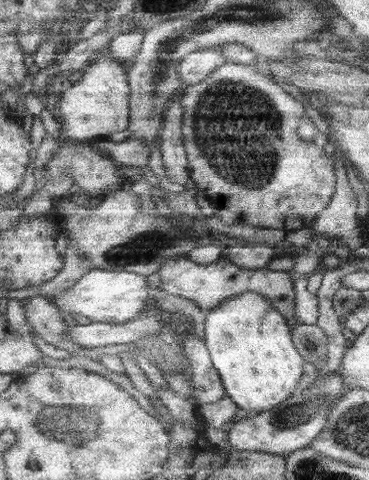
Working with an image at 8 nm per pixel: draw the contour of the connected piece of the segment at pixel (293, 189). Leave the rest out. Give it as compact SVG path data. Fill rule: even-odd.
M230 61L224 66L219 66L218 70L215 70L208 80L198 85L185 86L180 94L180 101L183 102L185 108L185 145L189 153L192 178L198 188L205 192L213 206L220 209L229 209L230 212L240 214L240 216L242 216L242 222L253 227L259 226L266 229L285 231L313 228L316 220L320 218L321 212L330 206L334 195L337 194L338 172L334 170L337 166L332 162L332 156L328 156L328 152L326 152L325 149L320 148L320 146L314 144L314 142L304 140L304 138L298 134L300 122L302 122L302 118L306 116L306 108L304 108L304 104L302 104L300 100L296 100L292 94L289 94L282 88L281 84L277 84L270 75L264 74L262 70Z

